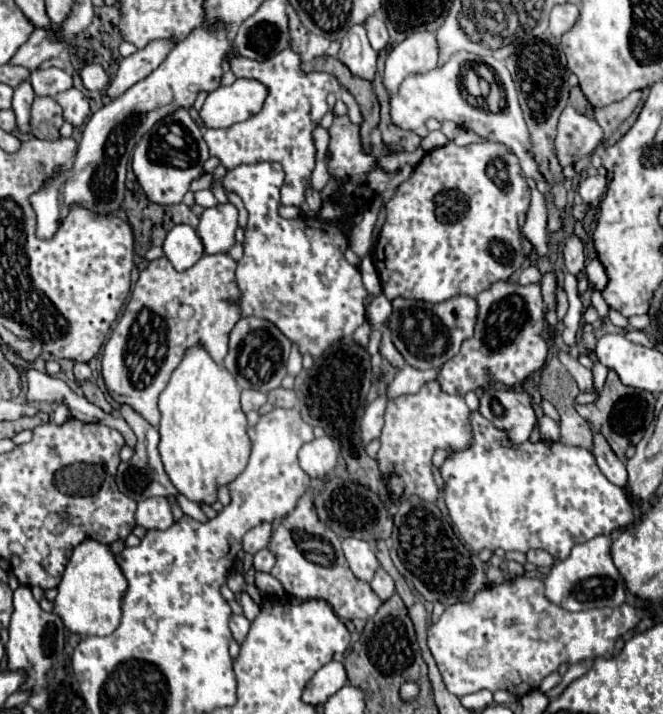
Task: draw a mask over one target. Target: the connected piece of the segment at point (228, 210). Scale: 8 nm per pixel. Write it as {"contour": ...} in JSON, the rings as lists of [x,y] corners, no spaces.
{"contour":[[[225,203],[203,211],[197,235],[203,241],[205,253],[217,255],[229,253],[229,249],[235,245],[235,229],[237,229],[237,209],[231,203]]]}

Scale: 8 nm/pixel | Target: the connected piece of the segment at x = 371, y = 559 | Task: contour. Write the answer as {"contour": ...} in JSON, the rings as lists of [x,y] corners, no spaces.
{"contour":[[[345,537],[343,539],[343,553],[345,553],[347,563],[349,563],[351,571],[355,573],[355,577],[369,583],[371,577],[375,575],[375,569],[379,567],[379,561],[377,561],[371,545],[363,539]]]}

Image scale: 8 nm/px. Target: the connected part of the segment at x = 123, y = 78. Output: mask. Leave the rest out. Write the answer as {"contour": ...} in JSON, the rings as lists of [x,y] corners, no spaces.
{"contour":[[[157,39],[151,41],[147,47],[139,49],[137,53],[133,53],[131,57],[123,59],[119,63],[119,71],[115,75],[115,79],[111,81],[111,85],[107,87],[107,95],[109,97],[119,97],[123,95],[129,87],[133,87],[137,81],[145,79],[151,71],[155,71],[165,57],[169,55],[169,51],[175,47],[175,39]]]}

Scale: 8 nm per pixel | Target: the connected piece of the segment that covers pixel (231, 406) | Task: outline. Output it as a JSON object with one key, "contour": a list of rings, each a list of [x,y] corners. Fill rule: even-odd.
{"contour":[[[191,347],[159,397],[159,453],[165,473],[177,491],[197,505],[213,505],[219,487],[235,481],[247,465],[251,441],[247,437],[247,419],[239,405],[239,393],[235,379],[225,367],[211,361],[203,347]]]}

